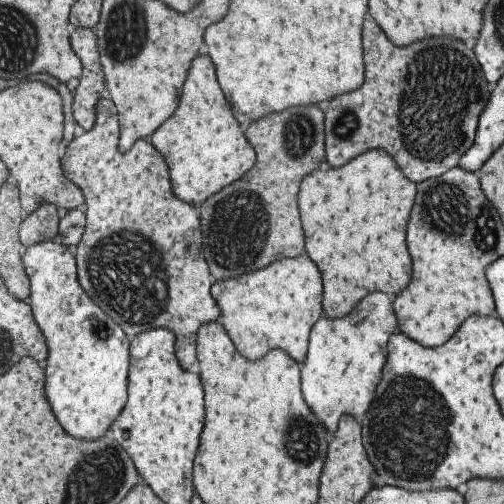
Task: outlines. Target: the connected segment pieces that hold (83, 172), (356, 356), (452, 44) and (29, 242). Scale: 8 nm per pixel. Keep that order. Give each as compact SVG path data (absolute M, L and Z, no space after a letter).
M101 97L95 107L95 120L93 128L89 132L83 132L81 136L76 136L67 144L63 156L60 159L61 170L63 176L73 182L79 190L81 190L85 200L85 230L81 235L79 244L73 249L76 264L76 279L86 295L93 301L125 334L128 338L137 336L137 332L145 332L145 328L166 328L171 331L175 337L174 355L177 364L181 370L187 370L193 362L195 362L195 343L197 338L197 330L201 324L205 322L216 322L219 314L219 307L215 304L215 300L211 298L210 288L214 282L213 277L207 270L205 258L201 256L201 232L199 232L199 216L197 216L197 207L187 202L177 200L169 190L171 190L171 182L169 182L169 174L167 174L167 166L161 158L161 154L145 140L137 140L131 148L123 154L119 154L117 150L118 144L118 123L115 117L115 108L113 102L107 97Z
M381 292L367 294L347 316L339 320L321 316L313 324L307 356L301 366L301 394L311 412L329 432L335 432L341 414L351 414L359 420L357 416L367 410L381 380L387 341L396 330L391 300Z
M369 14L363 22L361 40L365 62L363 84L353 92L331 98L325 108L325 158L329 166L343 166L359 152L365 152L369 148L385 148L385 152L389 152L389 156L397 160L397 166L411 182L421 182L457 167L459 156L473 142L477 116L485 108L490 93L490 86L481 74L471 48L453 38L425 38L397 48L385 38L385 34L379 30L373 18L369 18Z
M42 204L38 206L33 212L28 215L24 214L22 221L19 223L18 239L23 248L31 248L39 242L51 242L57 234L58 219L61 211L53 206L52 204Z

